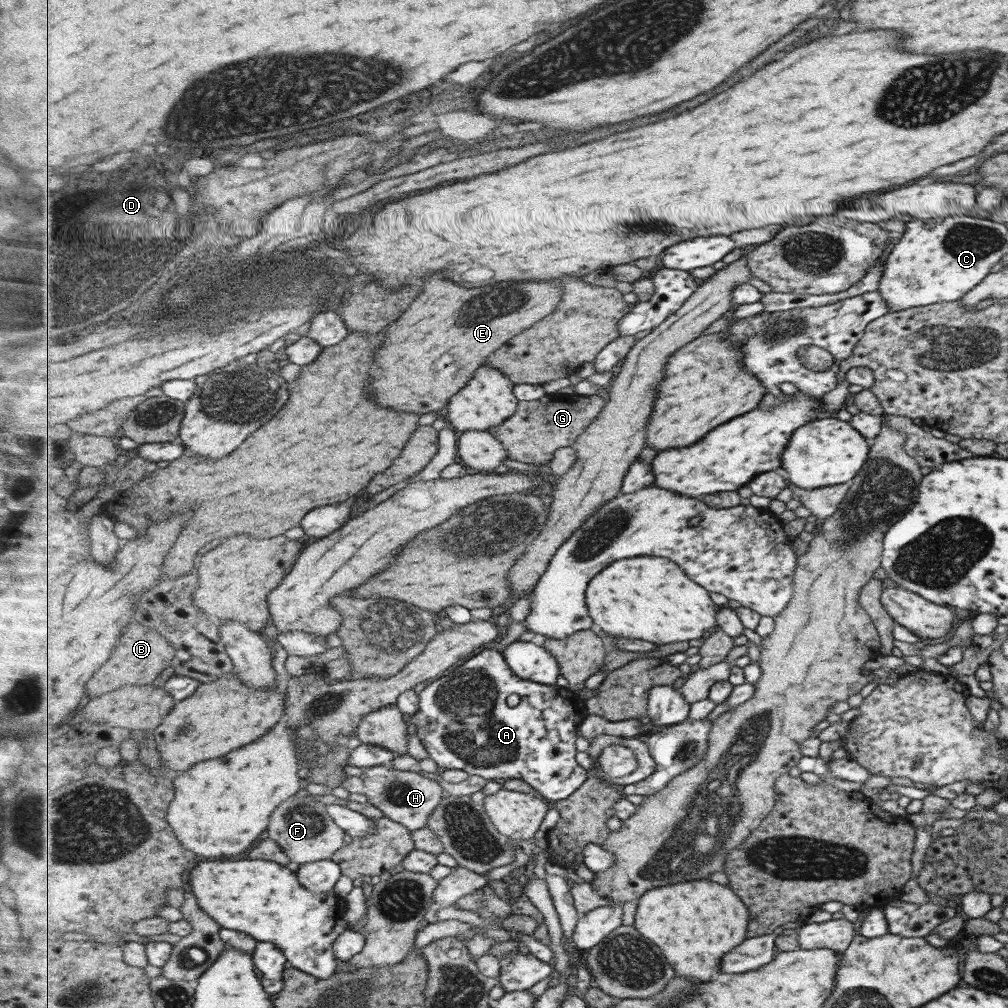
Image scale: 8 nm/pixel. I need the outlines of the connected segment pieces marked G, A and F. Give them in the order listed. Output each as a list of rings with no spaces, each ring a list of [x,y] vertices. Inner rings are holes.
[[[579,393],[569,396],[549,394],[537,401],[521,401],[511,418],[489,432],[507,447],[511,460],[527,465],[544,465],[545,470],[545,464],[554,460],[557,449],[576,444],[579,435],[601,414],[606,402],[601,396]]]
[[[483,649],[469,660],[466,660],[462,665],[453,668],[452,671],[443,678],[431,682],[421,692],[419,692],[418,697],[419,709],[415,714],[409,717],[409,721],[413,722],[417,727],[416,734],[428,752],[428,756],[439,767],[442,767],[445,770],[463,770],[469,774],[476,774],[487,780],[499,780],[499,778],[521,779],[531,784],[534,789],[537,789],[543,798],[555,802],[565,801],[567,798],[572,797],[572,794],[576,793],[595,772],[587,770],[583,768],[583,766],[579,766],[579,762],[577,762],[577,738],[579,738],[583,720],[590,715],[587,710],[586,701],[583,700],[577,692],[572,691],[570,688],[561,688],[556,684],[553,684],[553,686],[551,686],[551,684],[541,684],[517,676],[517,673],[513,672],[513,669],[511,669],[505,655],[501,651],[498,652],[495,649]],[[513,694],[519,695],[520,702],[516,706],[509,706],[509,704],[507,704],[507,698],[513,696]]]
[[[300,792],[281,803],[269,824],[267,838],[287,853],[294,867],[331,859],[337,850],[345,846],[346,833],[329,815],[329,802],[325,802],[325,798],[311,797],[306,792]]]

